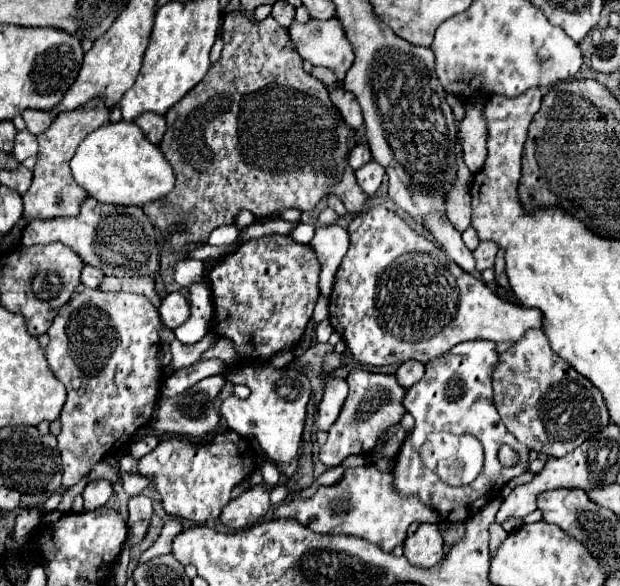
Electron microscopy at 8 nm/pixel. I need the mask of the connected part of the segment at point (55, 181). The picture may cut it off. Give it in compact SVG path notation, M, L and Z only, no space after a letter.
M91 100L89 104L73 112L61 112L61 116L57 116L53 124L43 134L37 136L39 154L37 154L37 164L33 168L33 182L29 190L23 194L25 220L33 220L33 218L49 220L49 218L59 218L59 216L77 216L81 202L87 198L87 192L73 180L69 160L73 158L83 138L107 122L109 122L109 110L103 108L101 100Z

